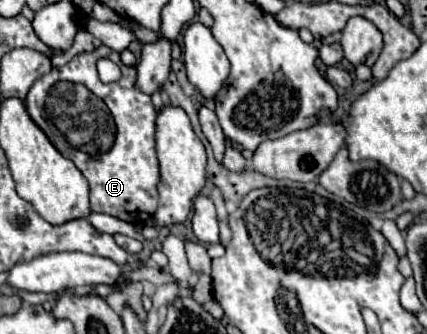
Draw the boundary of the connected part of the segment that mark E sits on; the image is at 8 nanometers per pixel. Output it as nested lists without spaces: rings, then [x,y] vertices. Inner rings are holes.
[[[100,45],[96,51],[92,53],[78,53],[76,57],[72,57],[66,65],[52,69],[52,73],[40,77],[30,93],[26,95],[26,105],[30,109],[30,117],[34,117],[36,125],[52,139],[53,145],[66,158],[72,159],[74,165],[82,171],[82,175],[88,179],[90,183],[90,205],[92,211],[96,213],[108,213],[112,217],[118,217],[122,221],[132,221],[134,225],[144,223],[146,219],[150,219],[156,213],[158,207],[158,191],[156,185],[160,181],[160,173],[158,173],[158,161],[156,161],[156,149],[154,149],[154,105],[150,95],[146,95],[144,91],[140,91],[136,87],[136,67],[124,65],[120,59],[118,51],[112,51],[106,45]],[[100,57],[108,57],[112,59],[120,69],[122,69],[122,77],[114,83],[102,83],[98,79],[96,73],[96,61]],[[56,81],[74,81],[74,83],[82,83],[86,85],[94,95],[98,95],[106,107],[110,109],[114,121],[116,121],[116,139],[114,145],[106,151],[100,153],[96,157],[72,147],[66,141],[66,137],[56,129],[54,123],[50,123],[44,117],[44,109],[46,109],[46,97],[50,87]]]

